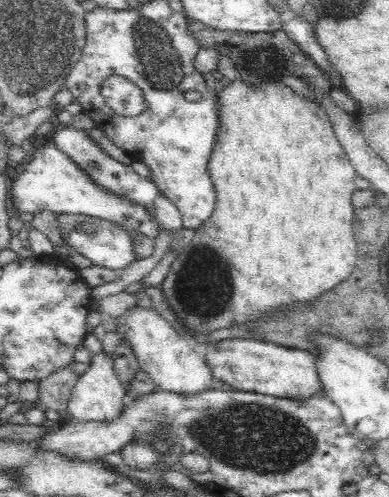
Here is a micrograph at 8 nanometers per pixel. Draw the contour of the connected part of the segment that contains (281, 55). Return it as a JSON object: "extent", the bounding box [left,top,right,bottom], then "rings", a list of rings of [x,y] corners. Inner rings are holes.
{"extent":[191,20,333,90],"rings":[[[192,20],[191,31],[199,38],[202,47],[213,47],[222,55],[228,56],[235,65],[237,78],[250,84],[251,88],[259,88],[259,85],[255,86],[255,84],[263,78],[267,78],[267,82],[280,82],[283,76],[296,76],[316,90],[333,89],[333,81],[329,80],[316,67],[316,64],[303,54],[303,51],[283,29],[271,32],[237,32],[236,30],[217,30]]]}

